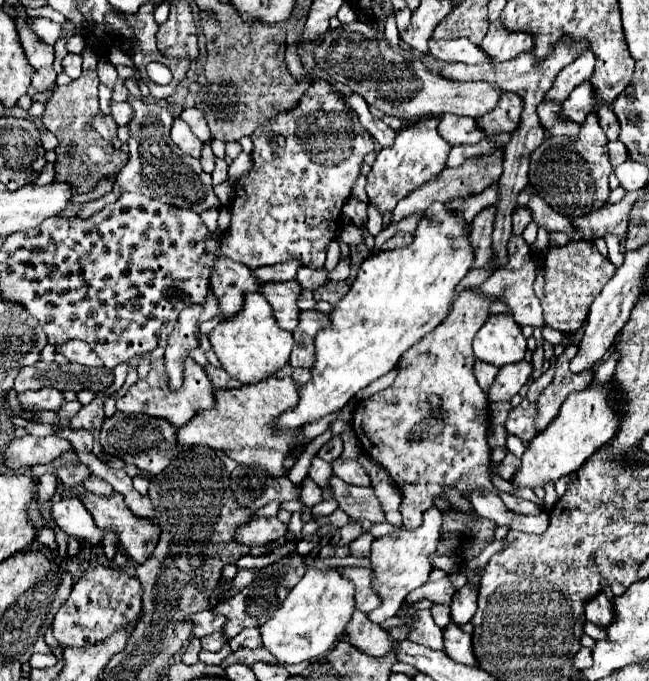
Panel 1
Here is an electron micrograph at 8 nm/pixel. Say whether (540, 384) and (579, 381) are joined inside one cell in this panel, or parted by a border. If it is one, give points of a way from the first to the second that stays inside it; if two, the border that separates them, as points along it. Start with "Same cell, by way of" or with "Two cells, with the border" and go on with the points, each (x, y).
Two cells, with the border (535, 402), (540, 397), (540, 394), (542, 394), (542, 392), (550, 385), (550, 382), (554, 380), (554, 374), (556, 374), (556, 365)

